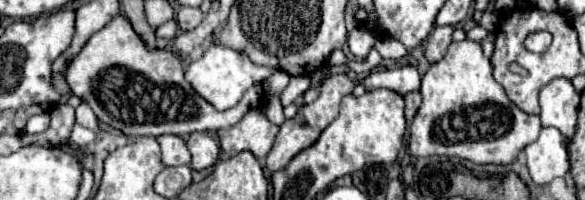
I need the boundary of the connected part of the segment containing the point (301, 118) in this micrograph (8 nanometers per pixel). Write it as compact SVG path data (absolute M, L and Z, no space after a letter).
M346 73L332 75L330 79L326 79L326 81L322 83L322 87L320 87L320 97L318 97L316 101L304 105L304 107L296 113L296 117L284 121L284 125L280 127L280 133L278 133L278 137L276 137L274 147L272 147L272 151L268 153L268 157L266 157L266 169L268 169L270 173L282 171L282 169L288 167L288 163L290 163L300 151L312 147L312 145L318 141L320 133L338 117L338 107L340 107L342 97L348 95L348 93L352 93L352 89L354 89L356 85L358 85L358 81L350 79Z

